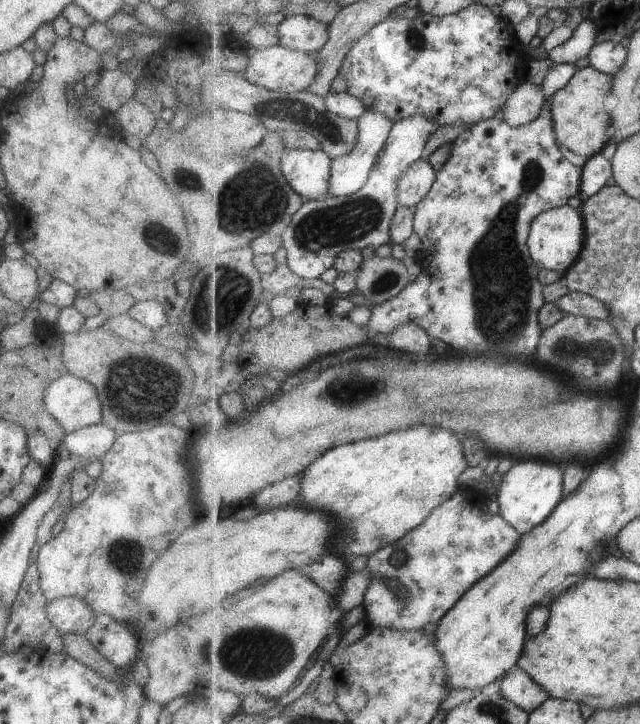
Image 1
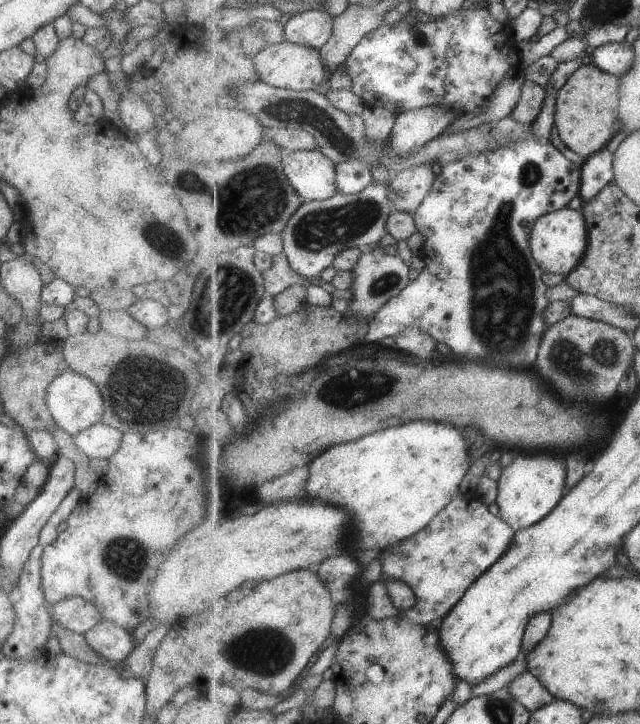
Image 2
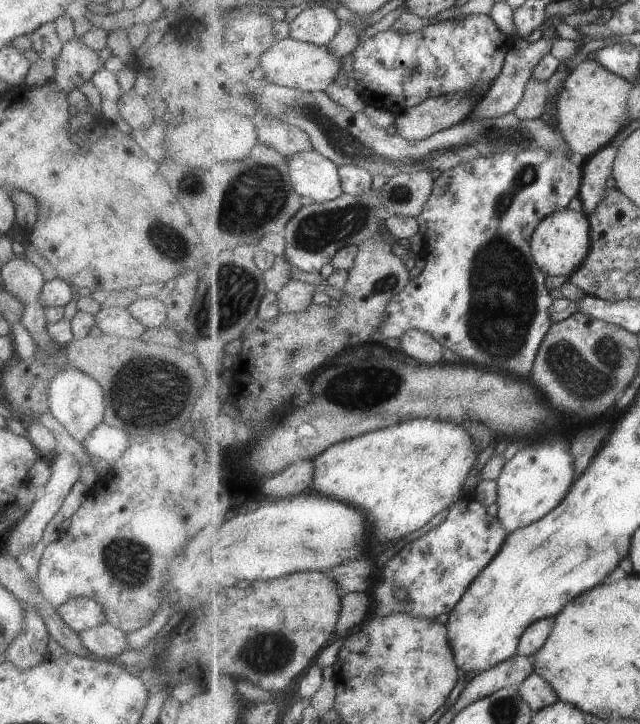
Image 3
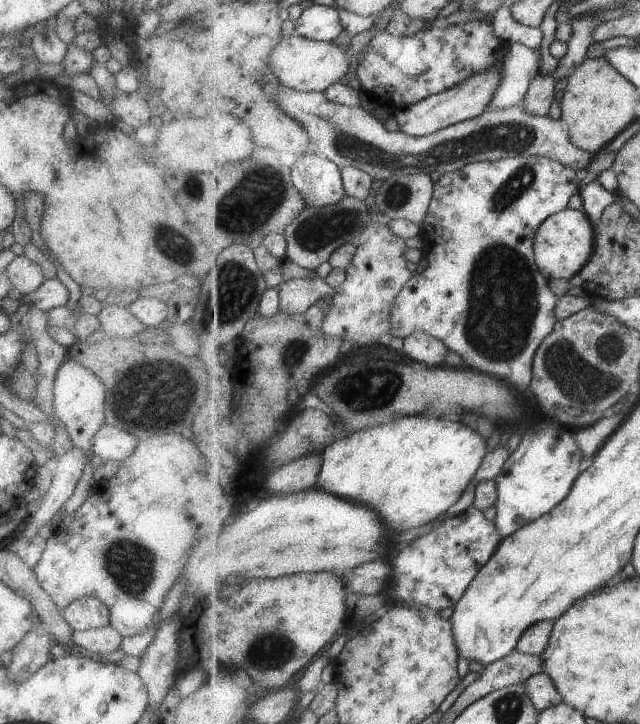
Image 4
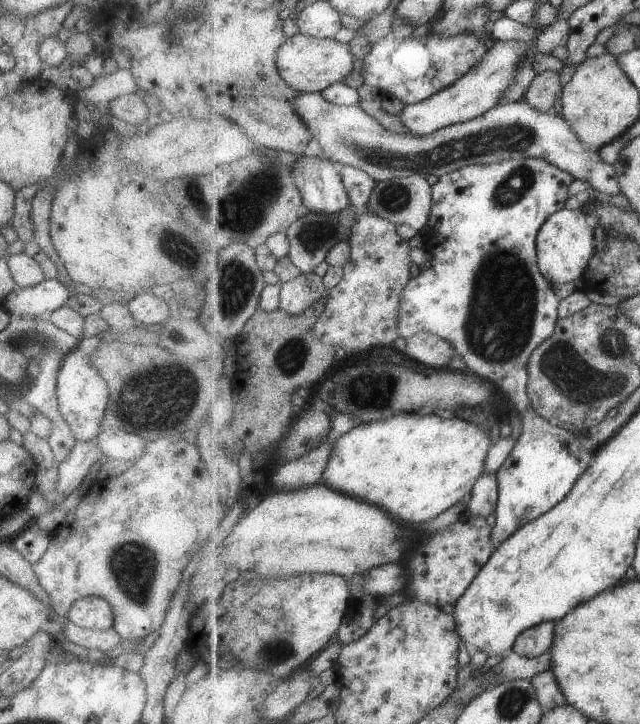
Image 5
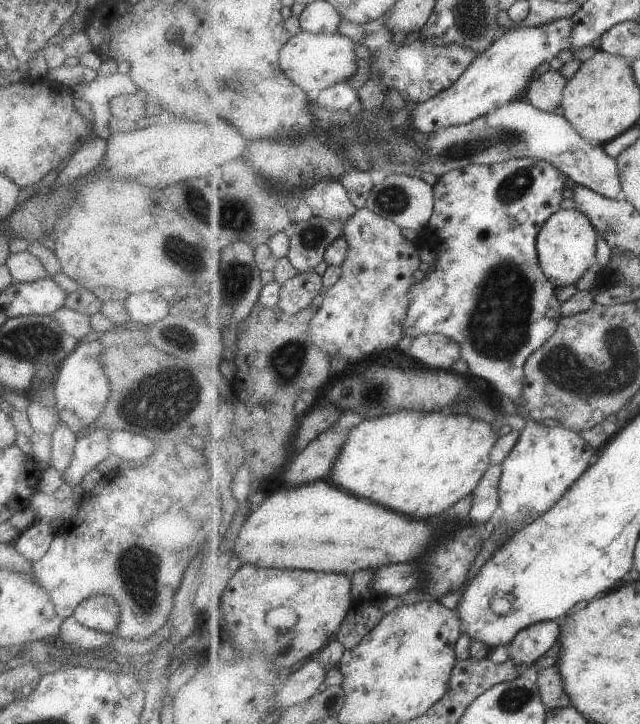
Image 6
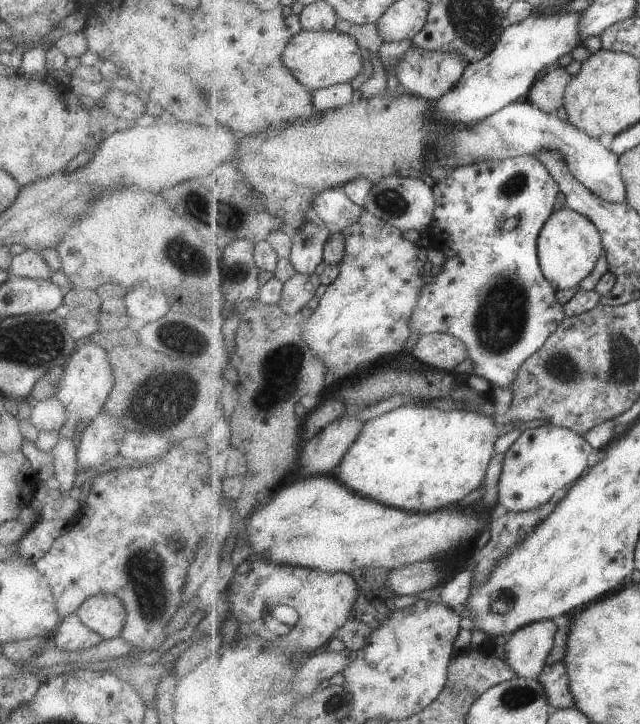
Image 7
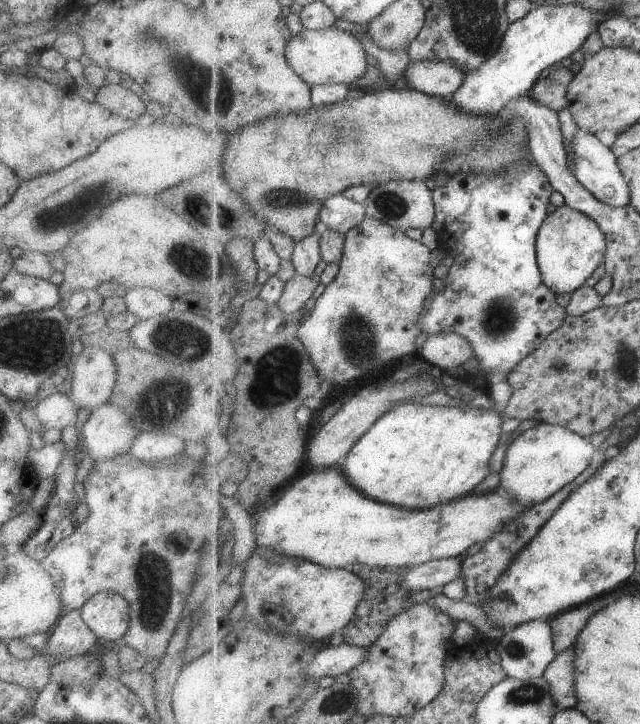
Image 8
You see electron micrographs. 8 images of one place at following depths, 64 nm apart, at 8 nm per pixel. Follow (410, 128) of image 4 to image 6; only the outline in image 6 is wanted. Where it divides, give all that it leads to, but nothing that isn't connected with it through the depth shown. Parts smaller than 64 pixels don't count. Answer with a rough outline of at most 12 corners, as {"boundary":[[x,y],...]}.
{"boundary":[[573,18],[503,34],[409,110],[433,134],[524,97],[573,48]]}

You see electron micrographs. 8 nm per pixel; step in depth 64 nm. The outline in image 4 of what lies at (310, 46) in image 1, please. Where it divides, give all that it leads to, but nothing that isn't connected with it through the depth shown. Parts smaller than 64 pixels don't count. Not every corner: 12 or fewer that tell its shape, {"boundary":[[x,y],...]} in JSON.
{"boundary":[[313,4],[294,36],[334,42],[344,31],[337,6]]}

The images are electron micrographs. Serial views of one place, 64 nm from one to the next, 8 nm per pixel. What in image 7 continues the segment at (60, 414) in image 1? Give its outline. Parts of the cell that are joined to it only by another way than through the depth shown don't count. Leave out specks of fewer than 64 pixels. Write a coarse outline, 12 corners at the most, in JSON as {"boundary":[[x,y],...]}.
{"boundary":[[86,342],[62,368],[54,396],[74,430],[113,388],[107,343]]}

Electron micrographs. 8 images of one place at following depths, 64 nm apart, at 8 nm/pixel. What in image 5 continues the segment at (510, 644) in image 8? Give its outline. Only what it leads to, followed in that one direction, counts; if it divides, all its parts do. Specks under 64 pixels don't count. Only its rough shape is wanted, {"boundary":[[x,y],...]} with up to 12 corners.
{"boundary":[[542,622],[517,638],[513,651],[537,658],[555,642],[555,622]]}

